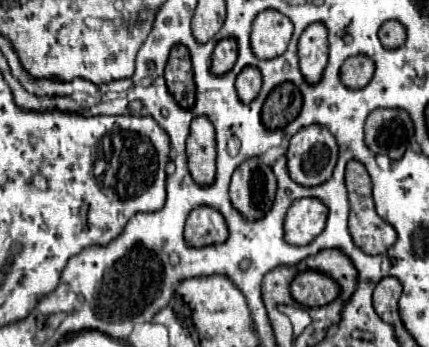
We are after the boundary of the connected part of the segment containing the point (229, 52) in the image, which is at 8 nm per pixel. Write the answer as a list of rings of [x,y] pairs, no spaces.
[[[222,39],[212,55],[212,65],[210,71],[214,75],[226,75],[234,63],[236,63],[236,55],[238,55],[238,45],[234,39]]]

